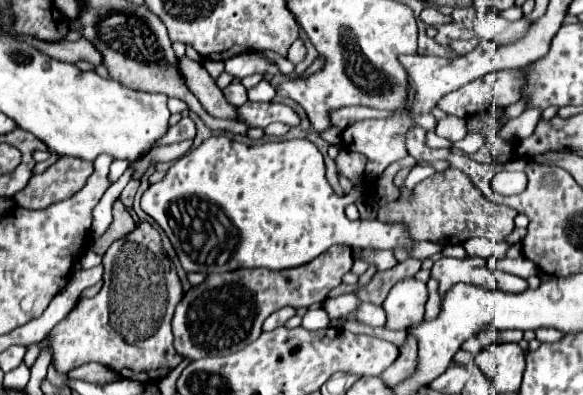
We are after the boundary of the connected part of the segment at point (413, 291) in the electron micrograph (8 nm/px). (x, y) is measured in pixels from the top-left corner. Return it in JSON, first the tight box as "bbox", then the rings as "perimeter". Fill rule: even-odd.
{"bbox":[382,276,428,330],"perimeter":[[[408,276],[392,286],[382,308],[388,314],[384,328],[406,330],[412,324],[424,320],[424,304],[428,300],[426,284],[416,276]]]}

